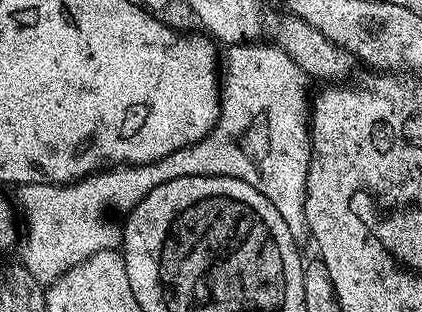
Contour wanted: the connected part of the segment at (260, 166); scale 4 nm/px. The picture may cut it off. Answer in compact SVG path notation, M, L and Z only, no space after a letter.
M243 41L237 45L231 46L230 51L224 55L224 74L220 79L220 106L218 109L218 120L216 125L205 135L200 141L196 141L192 145L188 145L184 149L176 149L176 153L168 153L168 157L164 157L160 161L152 161L144 165L136 165L128 167L125 165L114 165L109 169L103 169L93 175L86 176L85 179L78 179L75 183L23 183L17 188L18 199L16 195L16 203L26 214L26 223L24 219L24 238L21 240L22 256L20 262L22 266L28 269L28 273L32 273L38 279L39 283L49 285L54 280L61 277L66 270L76 264L83 262L90 255L96 254L98 251L108 251L117 248L122 242L122 224L131 209L138 204L142 198L148 193L152 193L152 189L156 189L156 185L160 185L164 181L176 181L176 177L232 177L244 181L248 185L252 185L252 189L256 189L256 193L264 193L264 197L268 197L268 201L272 201L272 205L276 205L276 213L280 213L280 217L284 217L284 225L288 225L288 229L292 233L295 241L305 240L310 234L310 226L306 220L306 210L304 209L304 201L306 200L306 182L308 181L308 169L310 168L310 124L308 122L308 95L306 99L306 83L307 76L302 74L301 69L296 65L296 61L292 61L292 57L288 57L288 53L284 53L284 49L280 49L270 41Z

